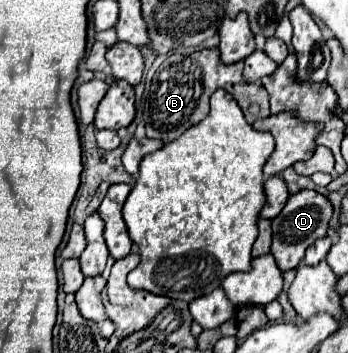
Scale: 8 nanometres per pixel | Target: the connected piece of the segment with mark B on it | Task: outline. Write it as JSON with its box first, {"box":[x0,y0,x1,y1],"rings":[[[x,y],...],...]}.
{"box":[144,47,270,141],"rings":[[[214,47],[214,49],[200,49],[200,51],[194,51],[194,53],[188,53],[188,55],[182,55],[182,53],[172,53],[168,55],[162,65],[156,69],[154,77],[152,77],[152,83],[150,83],[150,89],[148,89],[148,95],[146,95],[146,111],[144,111],[144,123],[146,123],[146,137],[154,137],[154,139],[162,139],[162,141],[174,141],[178,139],[188,127],[200,123],[206,115],[208,115],[208,101],[210,101],[210,95],[218,89],[218,87],[224,87],[236,101],[238,105],[244,109],[244,115],[250,123],[254,123],[258,117],[268,117],[270,115],[270,101],[268,101],[268,91],[262,89],[260,83],[248,83],[244,81],[242,77],[242,69],[244,69],[244,63],[236,63],[236,65],[224,65],[220,61],[220,51]]]}

